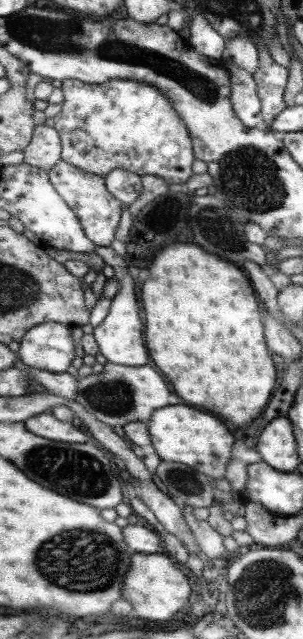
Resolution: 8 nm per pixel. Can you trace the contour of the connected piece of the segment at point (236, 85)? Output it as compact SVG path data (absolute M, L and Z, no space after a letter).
M223 59L223 63L227 63L227 72L231 77L231 103L233 103L235 115L242 120L246 127L262 127L261 100L257 95L255 80L230 61Z

